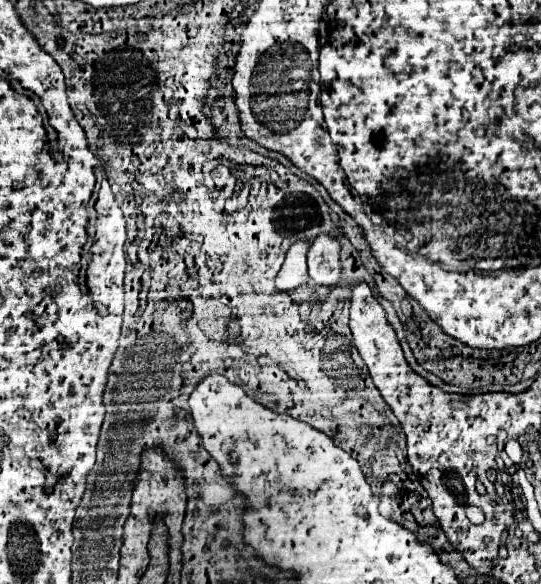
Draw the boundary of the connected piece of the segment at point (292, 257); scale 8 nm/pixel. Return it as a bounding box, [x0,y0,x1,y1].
[274,240,310,288]

